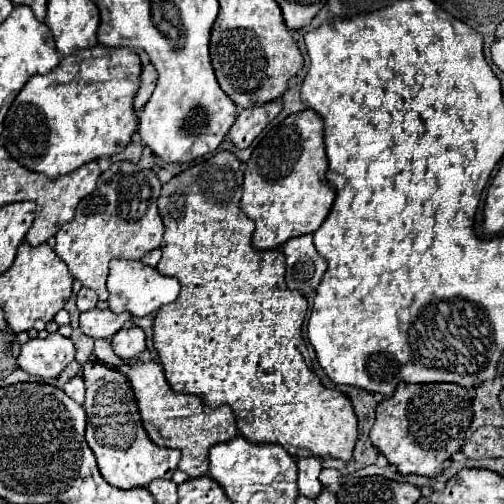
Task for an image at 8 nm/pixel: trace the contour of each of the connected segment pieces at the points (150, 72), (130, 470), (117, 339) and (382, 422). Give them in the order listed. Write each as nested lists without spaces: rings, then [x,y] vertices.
[[[148,63],[148,65],[142,69],[142,85],[140,85],[140,91],[138,91],[136,101],[134,101],[134,109],[136,109],[136,113],[138,113],[138,111],[146,105],[146,101],[150,99],[154,87],[156,87],[156,79],[158,79],[156,69],[152,67],[152,63]]]
[[[98,361],[86,363],[82,377],[86,381],[86,443],[96,455],[102,477],[118,489],[148,487],[148,483],[156,479],[172,479],[172,473],[180,461],[180,451],[158,447],[148,439],[126,377]]]
[[[124,327],[112,337],[112,349],[120,359],[130,361],[146,349],[146,335],[140,327]]]
[[[400,383],[390,399],[384,399],[376,409],[376,423],[370,431],[370,441],[402,475],[442,475],[442,463],[460,451],[466,429],[472,423],[472,401],[468,391],[454,383],[438,385],[406,385]]]

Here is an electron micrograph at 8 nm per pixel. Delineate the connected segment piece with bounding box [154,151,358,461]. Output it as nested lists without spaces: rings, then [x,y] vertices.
[[[220,151],[216,155],[212,155],[208,161],[198,163],[186,171],[182,171],[180,175],[176,175],[174,179],[170,179],[160,193],[158,199],[158,209],[166,227],[166,233],[162,237],[162,259],[158,263],[158,271],[166,277],[174,277],[180,281],[180,295],[174,303],[162,307],[156,317],[154,317],[154,347],[158,351],[162,369],[166,373],[166,381],[168,385],[178,391],[178,393],[190,393],[202,399],[204,405],[208,407],[220,407],[220,405],[228,405],[234,415],[236,415],[236,423],[238,423],[238,431],[240,435],[244,435],[250,443],[272,443],[272,445],[280,445],[284,447],[292,457],[334,457],[334,459],[342,459],[348,461],[352,457],[354,451],[354,443],[358,439],[358,421],[356,415],[352,411],[352,403],[346,395],[342,395],[336,389],[326,389],[318,375],[306,365],[302,349],[306,347],[302,341],[302,323],[304,323],[304,315],[308,309],[308,301],[302,293],[298,291],[290,291],[284,283],[284,253],[280,249],[268,249],[268,251],[258,251],[252,247],[252,233],[254,233],[254,223],[242,215],[240,211],[240,197],[242,197],[242,177],[244,177],[244,163],[236,159],[234,153],[230,151]]]

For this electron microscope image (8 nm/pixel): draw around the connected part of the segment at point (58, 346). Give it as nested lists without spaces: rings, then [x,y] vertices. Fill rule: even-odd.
[[[50,333],[46,339],[30,339],[22,345],[18,357],[18,367],[26,373],[42,379],[56,379],[58,373],[74,361],[76,347],[68,337],[60,333]]]

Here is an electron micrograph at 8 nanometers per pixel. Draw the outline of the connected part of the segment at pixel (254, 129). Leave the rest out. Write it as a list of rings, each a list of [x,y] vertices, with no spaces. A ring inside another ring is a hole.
[[[282,99],[264,103],[264,105],[254,105],[250,109],[244,109],[232,129],[228,131],[228,139],[238,147],[246,149],[250,143],[260,135],[260,131],[282,111]]]

